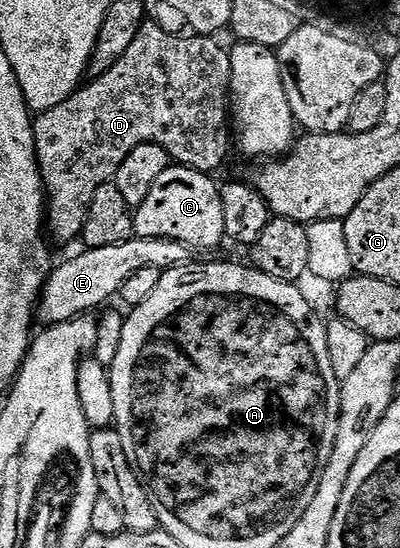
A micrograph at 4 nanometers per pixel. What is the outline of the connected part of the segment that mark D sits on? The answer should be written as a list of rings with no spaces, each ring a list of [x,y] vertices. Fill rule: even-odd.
[[[147,21],[139,29],[135,41],[131,41],[127,53],[123,53],[123,57],[119,57],[119,61],[115,61],[115,65],[111,69],[107,69],[107,73],[103,73],[103,77],[86,82],[84,86],[74,91],[71,97],[67,97],[67,101],[63,101],[63,105],[55,105],[55,109],[40,112],[33,119],[33,139],[37,142],[37,165],[41,169],[41,181],[44,190],[47,192],[47,231],[54,244],[56,244],[55,242],[69,243],[72,239],[80,240],[82,238],[87,213],[91,209],[91,197],[95,197],[95,192],[103,184],[116,180],[119,165],[123,165],[127,153],[131,153],[131,149],[135,149],[135,145],[143,145],[144,143],[163,145],[163,149],[167,149],[170,160],[174,164],[190,167],[196,171],[217,173],[217,170],[224,165],[225,158],[229,155],[229,147],[231,151],[229,78],[232,71],[231,61],[229,60],[230,52],[225,47],[224,49],[221,48],[216,43],[217,41],[213,37],[192,33],[172,35],[162,29],[158,23]]]

